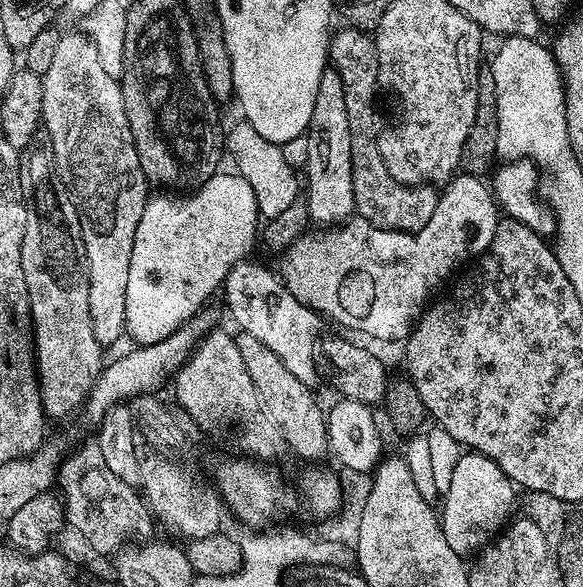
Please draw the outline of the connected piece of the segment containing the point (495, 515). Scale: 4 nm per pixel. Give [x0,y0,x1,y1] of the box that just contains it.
[440,453,515,557]

